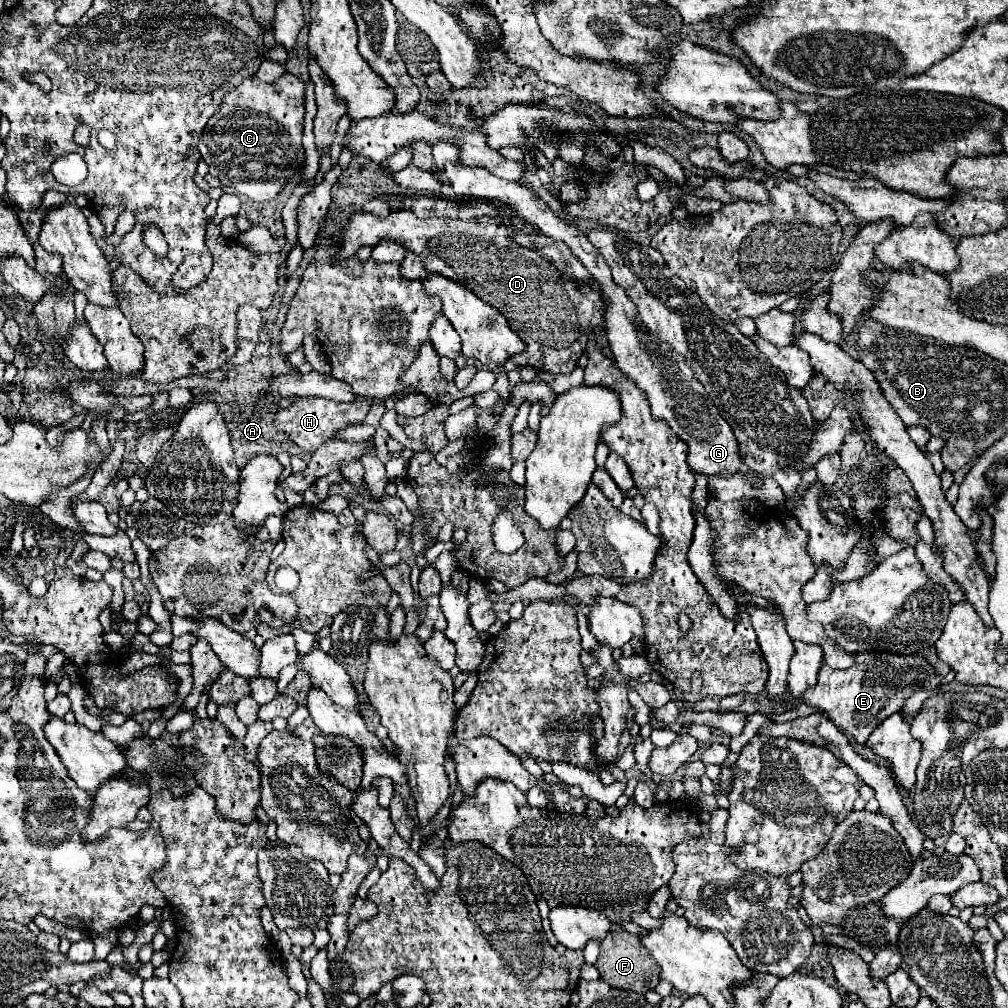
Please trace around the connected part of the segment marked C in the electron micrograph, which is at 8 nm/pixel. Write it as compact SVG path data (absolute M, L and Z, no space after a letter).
M284 73L274 83L250 77L226 93L220 111L210 117L198 147L210 167L210 175L220 179L224 193L244 195L250 201L264 203L276 199L290 181L298 181L296 173L304 173L302 119L304 81L292 73Z

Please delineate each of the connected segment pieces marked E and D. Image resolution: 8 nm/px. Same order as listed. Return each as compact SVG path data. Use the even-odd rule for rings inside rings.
M860 651L854 653L854 665L850 669L832 669L822 663L818 671L818 683L804 691L808 705L820 707L832 723L848 731L858 743L866 743L868 735L892 713L898 713L908 697L916 691L934 691L942 683L942 675L930 665L930 661L916 655L894 655L886 651Z
M392 211L390 217L382 219L370 213L352 213L346 225L342 225L340 247L334 257L352 257L358 247L374 247L384 237L418 253L428 271L466 283L474 295L496 307L508 319L510 329L526 343L522 353L510 357L516 365L538 367L554 375L570 373L578 365L580 347L586 347L590 331L608 345L600 293L588 283L578 287L576 281L566 277L566 273L558 273L556 265L536 249L516 243L514 235L498 217L482 215L470 221L446 217L418 219L410 211Z

